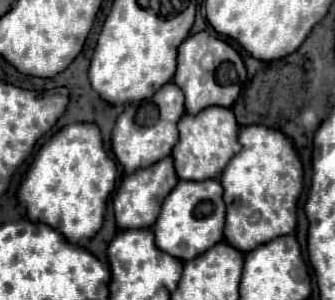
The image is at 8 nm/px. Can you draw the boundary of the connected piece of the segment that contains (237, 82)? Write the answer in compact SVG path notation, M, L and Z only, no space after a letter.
M196 33L188 37L178 47L178 69L174 75L174 83L184 91L186 97L186 113L198 115L202 109L218 105L218 107L232 107L232 103L238 99L238 93L242 89L242 83L246 79L244 63L236 49L232 49L228 43L224 43L224 57L222 57L222 39L212 37L208 33Z

